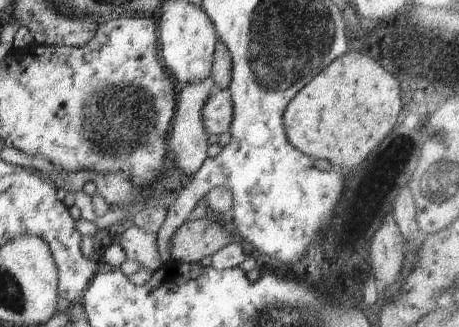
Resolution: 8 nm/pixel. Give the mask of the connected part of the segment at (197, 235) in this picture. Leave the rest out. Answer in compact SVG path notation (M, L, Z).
M212 215L199 220L189 220L176 226L169 239L168 260L177 263L200 264L205 257L236 241L236 235L212 219Z

